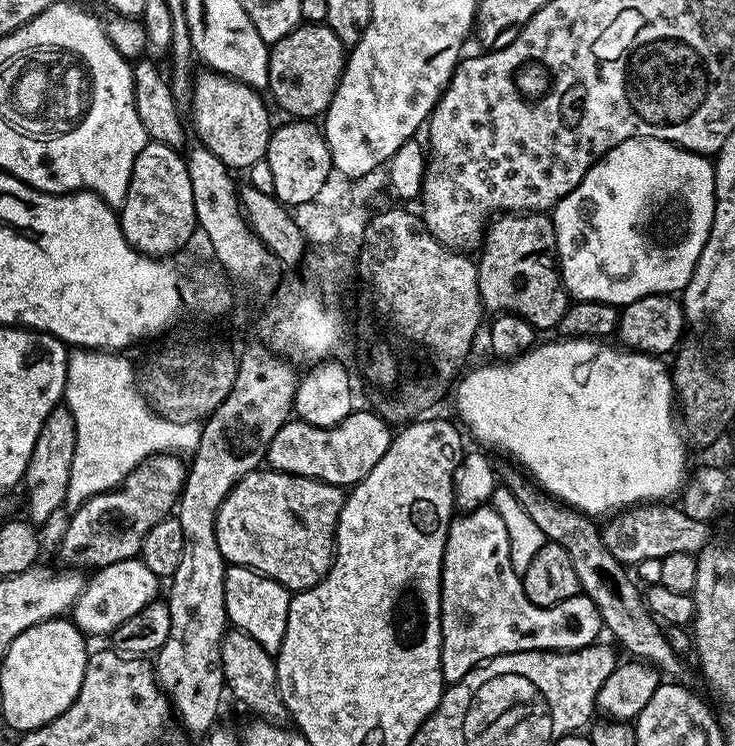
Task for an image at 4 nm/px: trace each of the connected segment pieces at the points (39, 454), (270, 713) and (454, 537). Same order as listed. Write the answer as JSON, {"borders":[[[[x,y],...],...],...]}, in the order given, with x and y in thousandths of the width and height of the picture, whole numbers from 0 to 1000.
{"borders":[[[[78,544],[68,550],[63,566],[57,566],[57,576],[52,576],[52,592],[46,592],[46,603],[41,609],[41,619],[35,625],[30,645],[30,654],[38,658],[35,692],[42,701],[59,705],[82,680],[88,680],[102,597],[101,555],[90,544]]],[[[328,842],[306,846],[302,866],[302,898],[305,914],[313,933],[327,944],[333,944],[344,961],[365,965],[382,973],[393,969],[392,949],[384,941],[381,921],[376,917],[376,887],[371,875],[363,874],[352,861],[346,861],[340,850]]],[[[668,678],[646,681],[638,686],[626,686],[610,706],[610,720],[607,721],[607,737],[601,748],[601,818],[599,819],[599,832],[601,834],[601,866],[599,867],[599,897],[610,917],[616,917],[627,912],[634,902],[644,895],[653,894],[661,885],[671,885],[675,879],[684,879],[687,874],[778,874],[782,869],[797,869],[803,863],[812,862],[815,847],[819,847],[814,812],[803,800],[793,796],[781,802],[770,802],[770,807],[759,807],[747,815],[727,812],[721,802],[716,802],[713,795],[713,779],[710,772],[701,767],[695,757],[695,749],[688,744],[688,732],[694,727],[690,716],[688,702],[683,697],[683,690],[678,689]]]]}

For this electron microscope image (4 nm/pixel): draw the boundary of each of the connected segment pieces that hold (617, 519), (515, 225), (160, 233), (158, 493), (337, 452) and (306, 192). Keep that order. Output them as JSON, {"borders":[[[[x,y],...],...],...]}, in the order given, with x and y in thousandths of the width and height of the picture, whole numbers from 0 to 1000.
{"borders":[[[[883,673],[850,681],[837,688],[826,698],[829,702],[820,704],[819,708],[824,737],[830,737],[830,743],[835,743],[835,748],[845,751],[850,759],[868,757],[875,749],[903,751],[907,745],[916,745],[917,743],[946,745],[948,740],[954,740],[970,723],[969,713],[963,709],[967,708],[965,698],[939,694],[939,689],[933,689],[929,680],[920,678],[920,681],[913,681],[912,677],[913,674],[909,673]]],[[[739,283],[676,288],[663,302],[661,320],[648,361],[653,398],[665,420],[698,418],[701,424],[716,426],[716,432],[721,432],[731,442],[761,441],[776,398],[762,374],[756,346],[756,306],[750,288]]],[[[203,190],[182,212],[182,228],[177,233],[177,249],[171,255],[171,265],[162,275],[161,288],[163,292],[163,307],[171,319],[171,324],[189,338],[214,346],[229,346],[244,332],[250,332],[261,322],[261,315],[268,315],[269,304],[265,292],[263,251],[259,247],[259,233],[254,228],[252,210],[241,200],[231,194]]],[[[239,609],[207,611],[189,622],[162,654],[133,662],[102,682],[97,688],[98,698],[82,724],[86,755],[129,764],[162,751],[181,749],[196,731],[203,710],[215,700],[230,696],[233,686],[229,685],[241,680],[245,658],[256,638],[252,618],[245,617],[249,615]]],[[[482,550],[465,560],[465,566],[448,574],[422,571],[415,563],[397,560],[381,572],[378,582],[373,582],[362,622],[371,633],[392,633],[397,638],[415,638],[445,649],[482,651],[520,619],[520,609],[525,609],[532,598],[535,583],[529,567],[512,550]]],[[[397,158],[382,172],[369,173],[363,217],[373,237],[370,261],[388,276],[401,276],[405,271],[419,272],[444,245],[444,236],[452,228],[452,208],[439,176],[430,172],[423,160]]]]}

